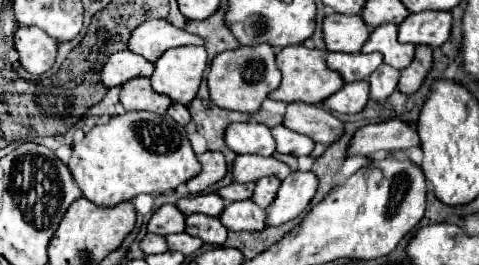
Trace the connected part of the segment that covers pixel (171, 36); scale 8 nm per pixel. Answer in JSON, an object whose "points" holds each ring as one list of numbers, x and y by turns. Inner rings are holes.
{"points":[[157,18,139,24,139,28,131,32,131,40,127,42,127,48,149,62,155,62,165,50,175,46,187,46,187,44,203,44,203,38,183,28,175,28,167,20]]}

